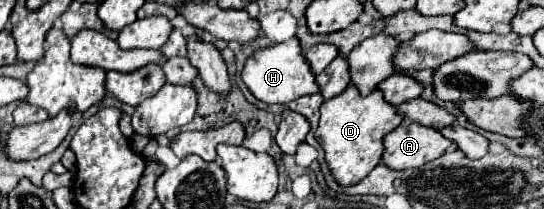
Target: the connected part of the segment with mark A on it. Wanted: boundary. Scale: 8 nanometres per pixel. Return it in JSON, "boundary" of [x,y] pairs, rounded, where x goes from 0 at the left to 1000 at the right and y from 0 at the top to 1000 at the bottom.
{"boundary":[[[741,579],[730,617],[708,646],[704,780],[719,809],[759,809],[811,751],[833,675],[811,656],[811,627],[774,608],[759,579]]]}

